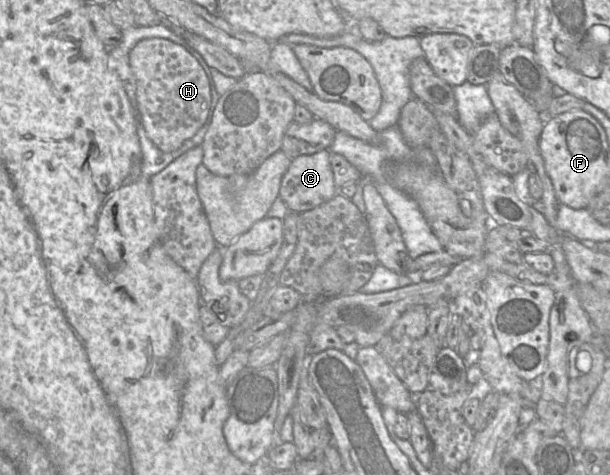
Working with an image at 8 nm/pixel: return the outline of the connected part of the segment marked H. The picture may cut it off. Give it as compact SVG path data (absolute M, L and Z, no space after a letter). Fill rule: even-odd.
M163 38L140 40L129 53L136 81L136 113L153 144L165 153L178 149L205 124L212 102L210 81L197 59Z

